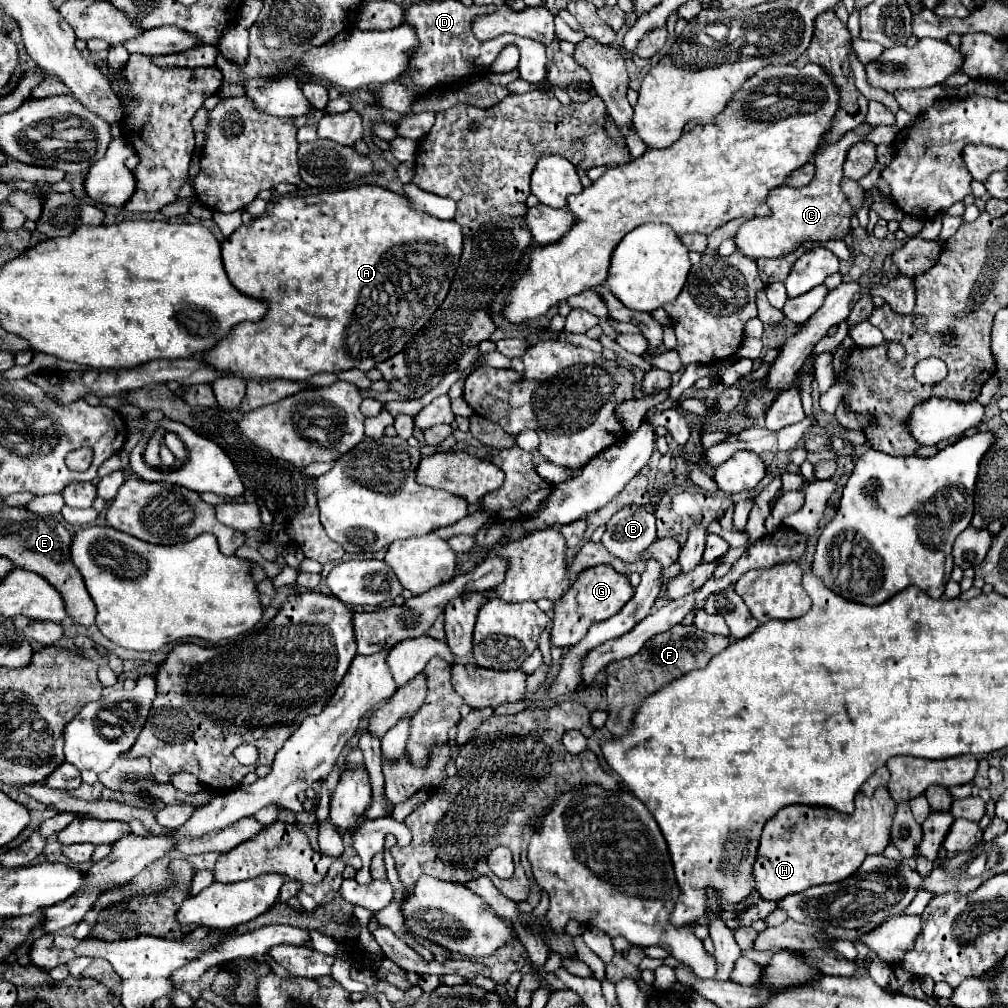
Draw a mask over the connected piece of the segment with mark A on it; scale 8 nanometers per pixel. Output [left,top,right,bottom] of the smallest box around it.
[205,185,463,381]

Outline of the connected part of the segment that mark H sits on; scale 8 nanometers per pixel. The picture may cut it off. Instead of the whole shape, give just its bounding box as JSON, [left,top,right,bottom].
[755,787,897,901]

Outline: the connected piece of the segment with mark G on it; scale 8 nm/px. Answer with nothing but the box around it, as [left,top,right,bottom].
[551,565,633,647]

